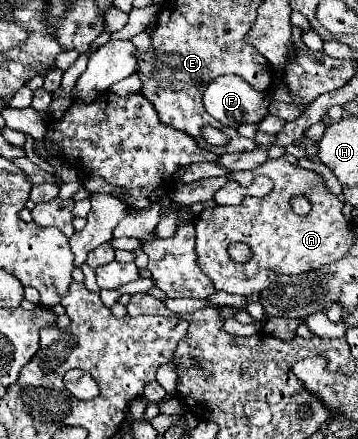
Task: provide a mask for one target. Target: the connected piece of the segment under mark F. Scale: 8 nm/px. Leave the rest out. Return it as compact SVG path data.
M221 75L203 93L205 111L225 127L259 123L267 115L271 97L255 91L239 75Z

